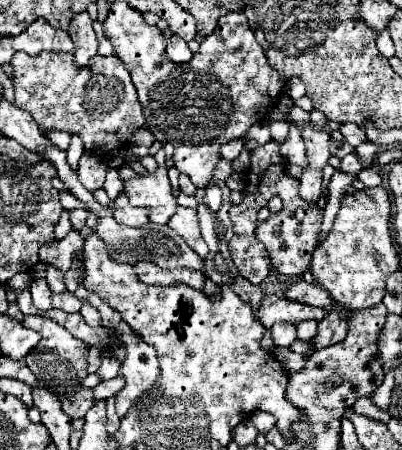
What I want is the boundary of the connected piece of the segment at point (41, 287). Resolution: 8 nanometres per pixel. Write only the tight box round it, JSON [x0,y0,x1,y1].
[29,279,51,311]

